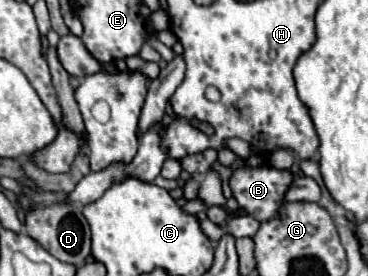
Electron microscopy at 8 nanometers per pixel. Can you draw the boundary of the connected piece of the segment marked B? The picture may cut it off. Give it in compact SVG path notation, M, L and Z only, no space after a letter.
M269 164L257 168L241 166L233 170L229 178L233 198L259 222L267 222L279 216L279 208L283 206L285 192L291 182L291 170L279 170Z

